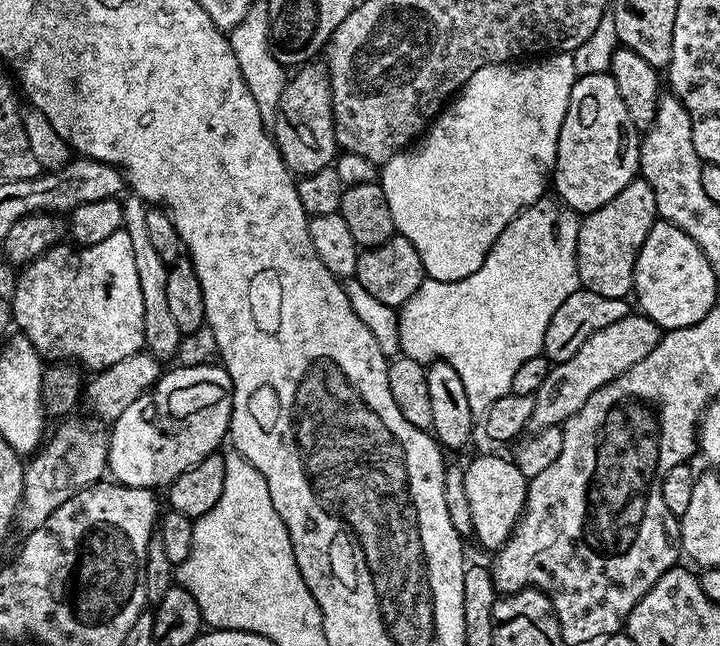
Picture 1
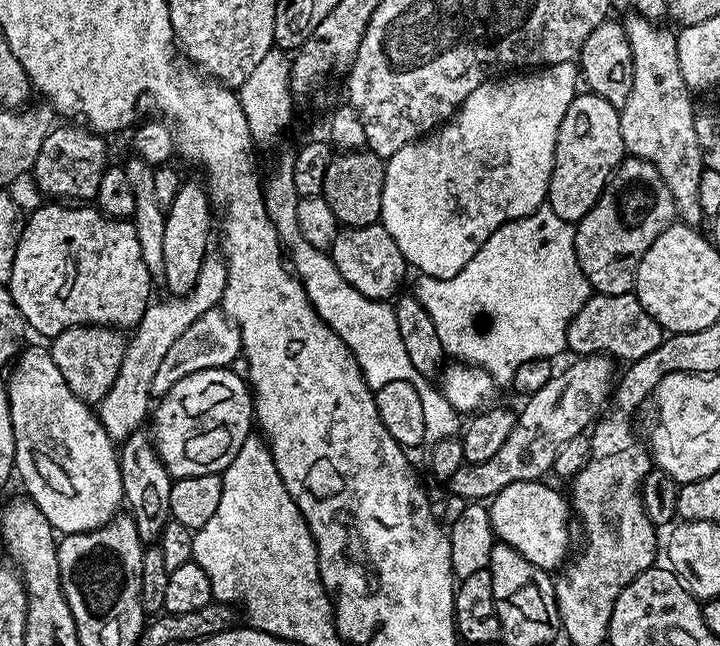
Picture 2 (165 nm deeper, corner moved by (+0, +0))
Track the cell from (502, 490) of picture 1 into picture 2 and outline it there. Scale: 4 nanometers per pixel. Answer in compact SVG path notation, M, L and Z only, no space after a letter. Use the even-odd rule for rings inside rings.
M527 480L526 482L510 482L510 486L498 490L498 494L492 497L487 505L489 524L492 527L492 535L497 541L522 554L526 562L534 562L534 566L545 570L556 570L569 559L568 552L568 516L570 520L570 504L556 488L551 488L544 480Z

